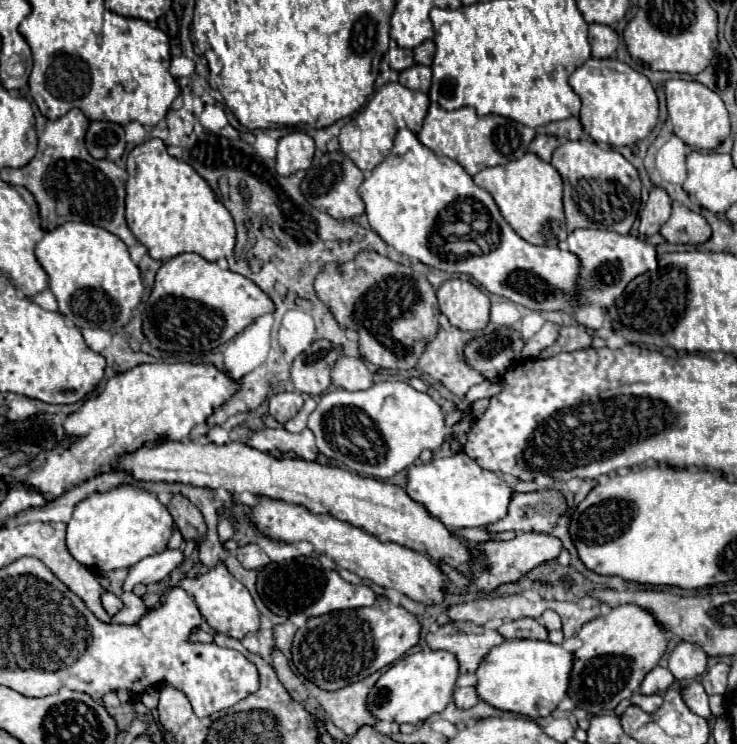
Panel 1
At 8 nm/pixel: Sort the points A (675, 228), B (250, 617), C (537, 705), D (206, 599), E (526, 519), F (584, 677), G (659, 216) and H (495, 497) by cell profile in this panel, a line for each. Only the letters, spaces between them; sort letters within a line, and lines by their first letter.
A
B D
C
E
F
G
H

